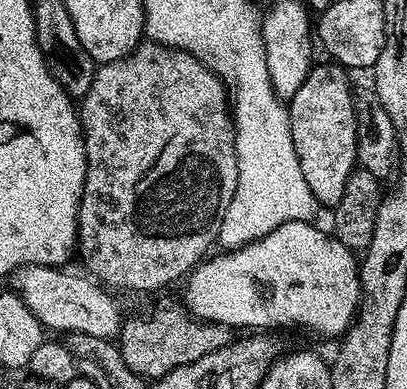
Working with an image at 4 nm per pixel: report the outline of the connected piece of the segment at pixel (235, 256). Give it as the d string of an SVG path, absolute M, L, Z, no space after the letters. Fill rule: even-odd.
M307 220L286 222L270 234L241 248L221 251L221 256L209 255L196 265L186 277L182 303L197 320L209 324L225 324L239 330L272 330L268 328L305 328L320 336L343 337L356 312L360 309L360 269L353 249L347 248L335 235L315 228Z

